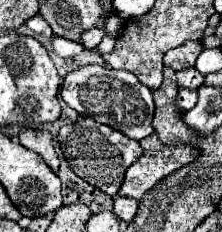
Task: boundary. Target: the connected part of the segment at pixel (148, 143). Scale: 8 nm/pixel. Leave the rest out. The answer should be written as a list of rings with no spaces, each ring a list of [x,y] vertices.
[[[149,135],[139,141],[143,147],[143,155],[127,169],[125,181],[119,189],[121,197],[141,199],[145,191],[149,191],[157,181],[171,175],[179,167],[191,163],[197,157],[197,151],[187,145],[167,147],[161,145],[157,135]]]

